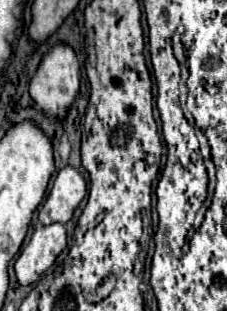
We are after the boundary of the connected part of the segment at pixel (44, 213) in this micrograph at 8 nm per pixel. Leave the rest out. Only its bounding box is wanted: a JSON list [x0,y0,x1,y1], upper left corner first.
[40,165,86,225]

